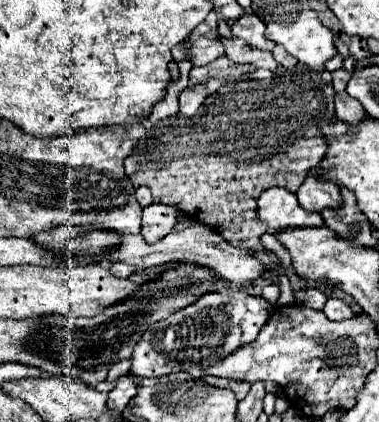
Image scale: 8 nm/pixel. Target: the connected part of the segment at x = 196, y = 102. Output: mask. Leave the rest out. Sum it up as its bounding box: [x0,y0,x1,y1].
[180,85,208,117]

